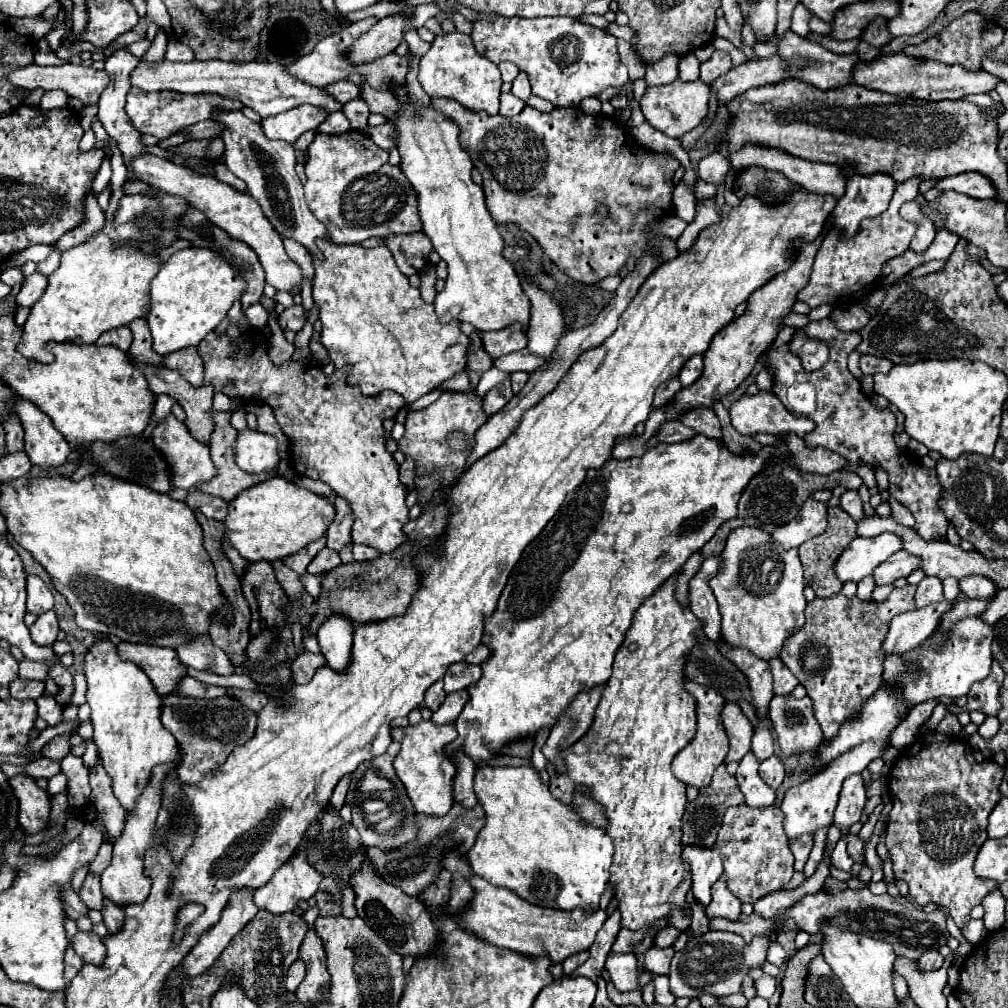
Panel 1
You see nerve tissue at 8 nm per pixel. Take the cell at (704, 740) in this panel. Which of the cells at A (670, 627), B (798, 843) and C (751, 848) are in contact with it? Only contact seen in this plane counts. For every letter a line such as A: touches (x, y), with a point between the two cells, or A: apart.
A: touches (692, 738)
B: apart
C: apart

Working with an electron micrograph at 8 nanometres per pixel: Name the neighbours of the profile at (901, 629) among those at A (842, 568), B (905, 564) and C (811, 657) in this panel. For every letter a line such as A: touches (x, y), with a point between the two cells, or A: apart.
A: apart
B: apart
C: touches (889, 627)

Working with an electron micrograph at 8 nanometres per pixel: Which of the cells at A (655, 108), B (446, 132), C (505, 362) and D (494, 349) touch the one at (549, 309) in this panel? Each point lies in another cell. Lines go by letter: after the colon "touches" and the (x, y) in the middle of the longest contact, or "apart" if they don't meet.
A: apart
B: touches (528, 299)
C: touches (535, 353)
D: touches (527, 336)

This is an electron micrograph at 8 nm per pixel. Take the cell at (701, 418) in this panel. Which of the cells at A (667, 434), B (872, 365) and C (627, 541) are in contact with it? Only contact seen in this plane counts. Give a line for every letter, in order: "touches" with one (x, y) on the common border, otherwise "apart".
A: touches (687, 426)
B: apart
C: touches (708, 436)

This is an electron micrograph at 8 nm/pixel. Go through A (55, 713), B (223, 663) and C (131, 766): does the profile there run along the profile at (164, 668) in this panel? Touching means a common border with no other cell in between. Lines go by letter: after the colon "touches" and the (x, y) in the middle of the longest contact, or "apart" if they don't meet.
A: apart
B: touches (180, 658)
C: touches (141, 668)

